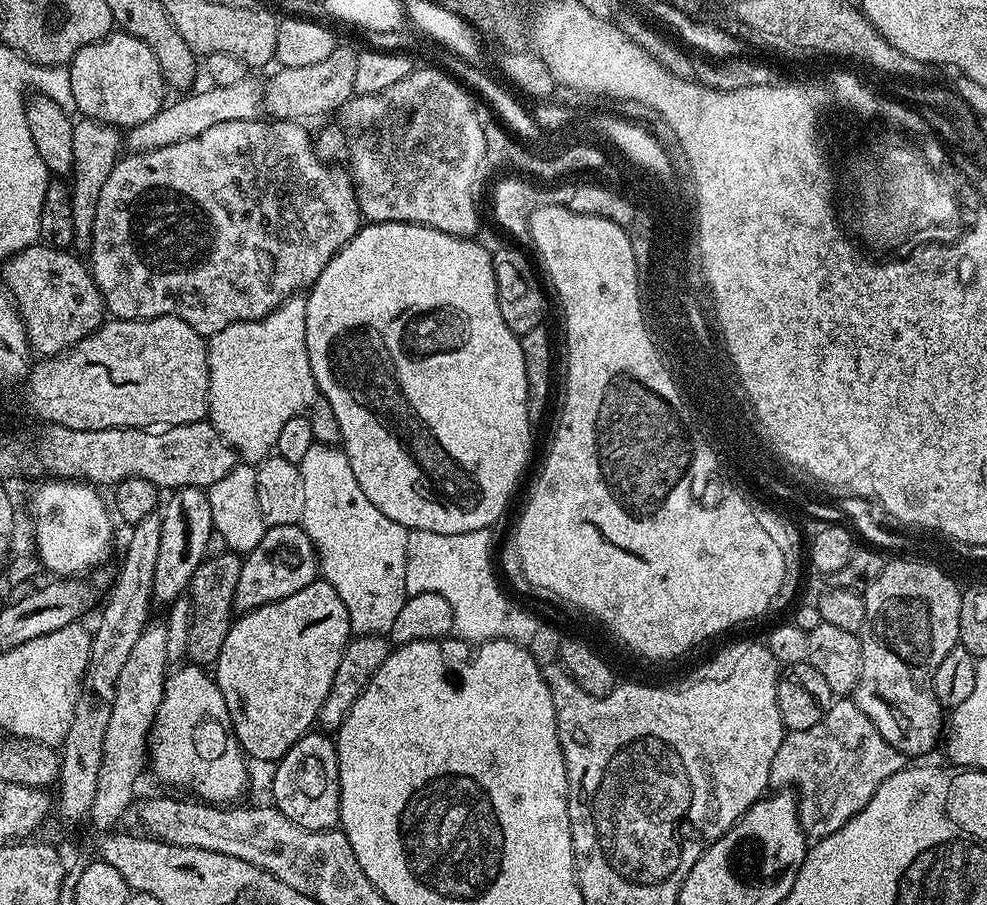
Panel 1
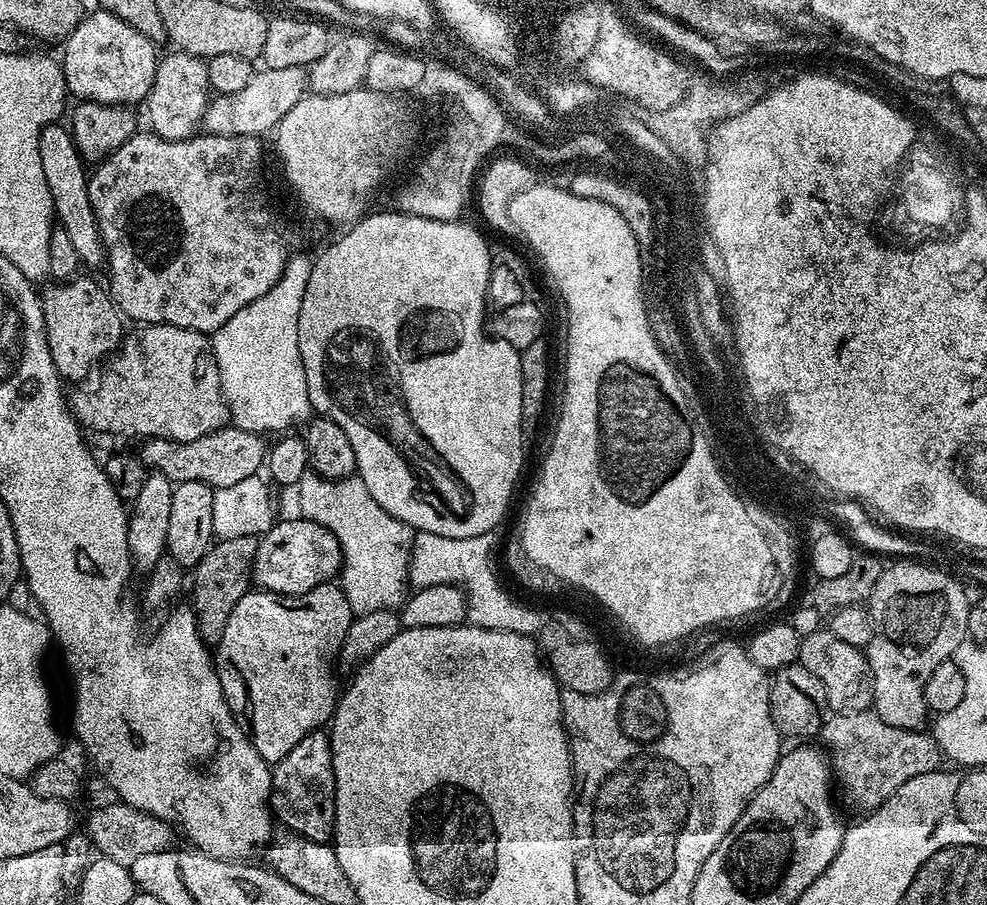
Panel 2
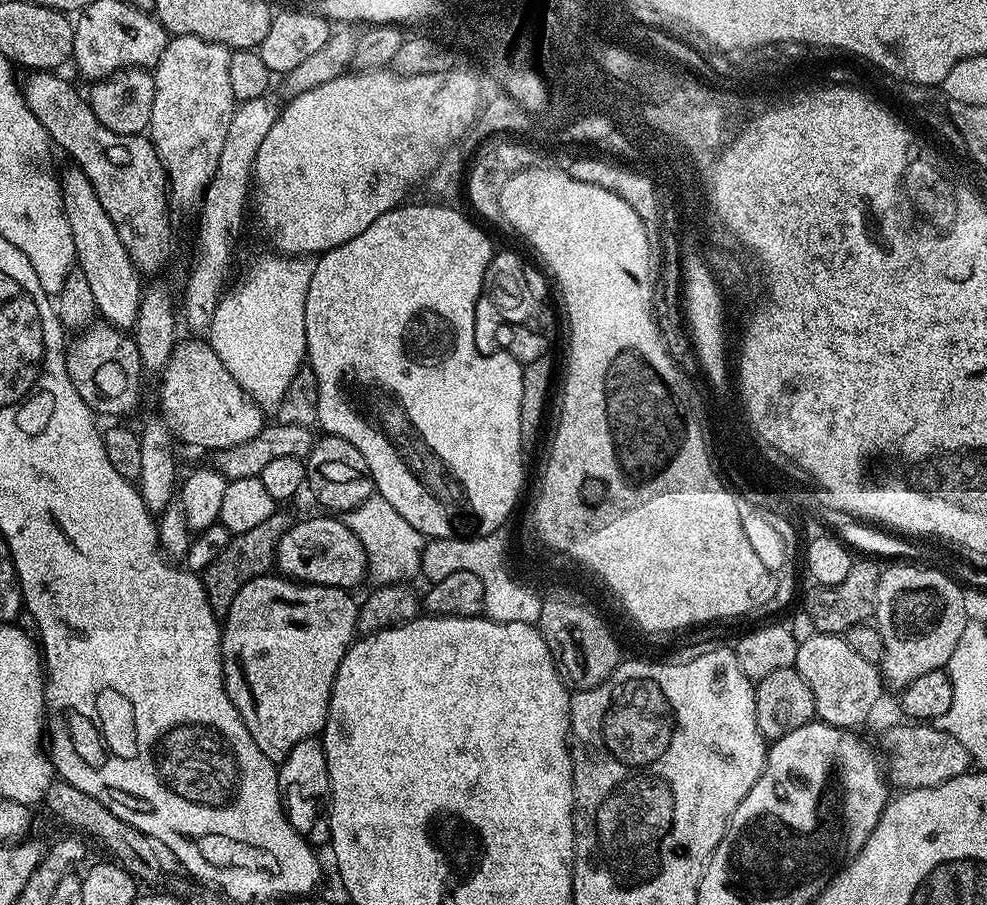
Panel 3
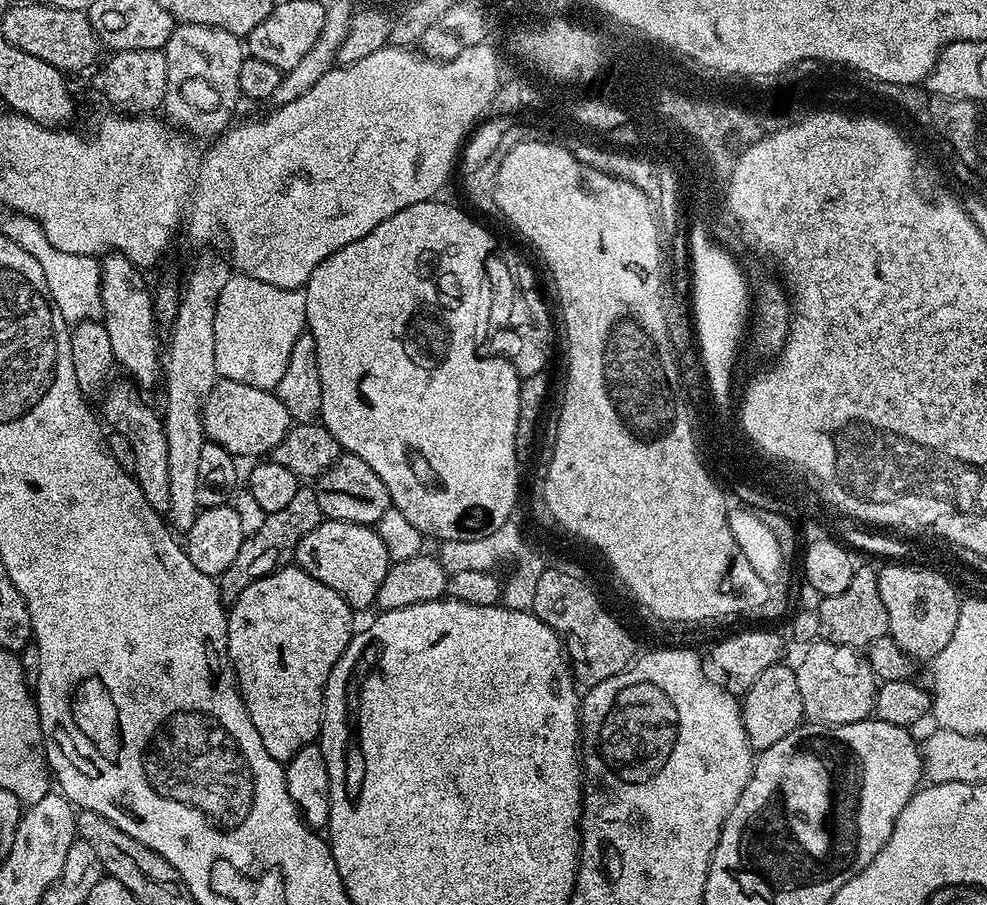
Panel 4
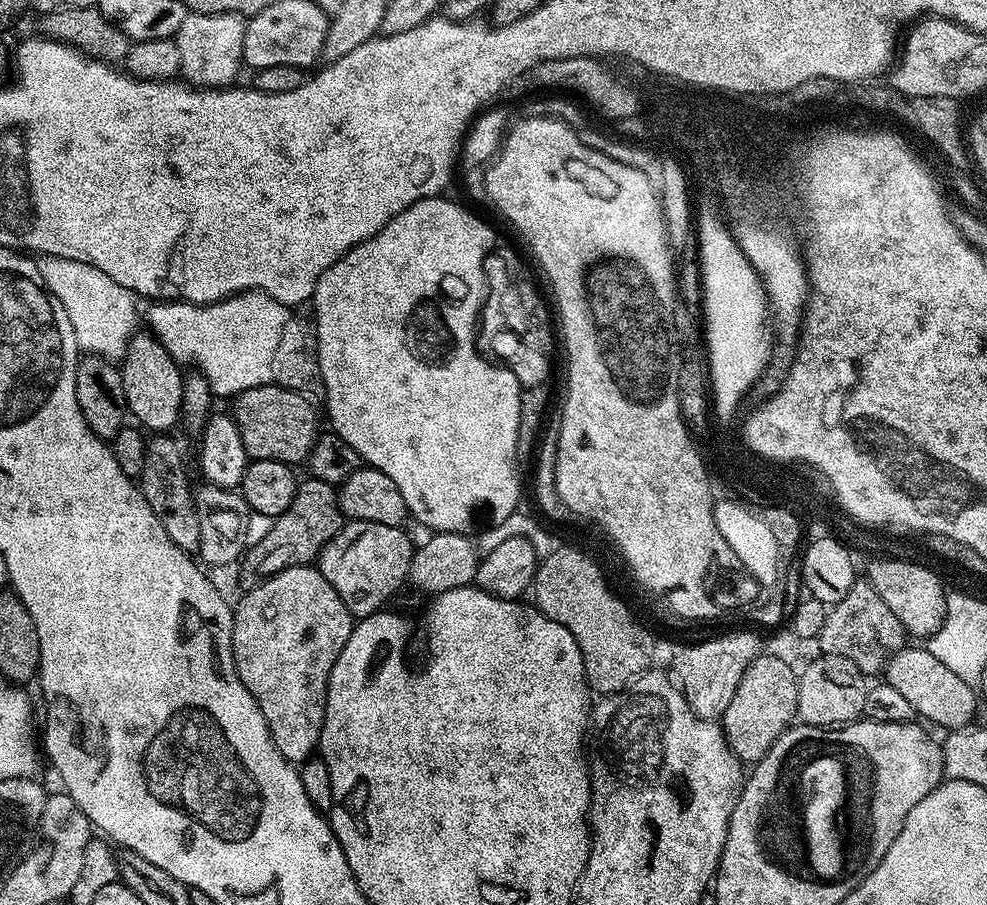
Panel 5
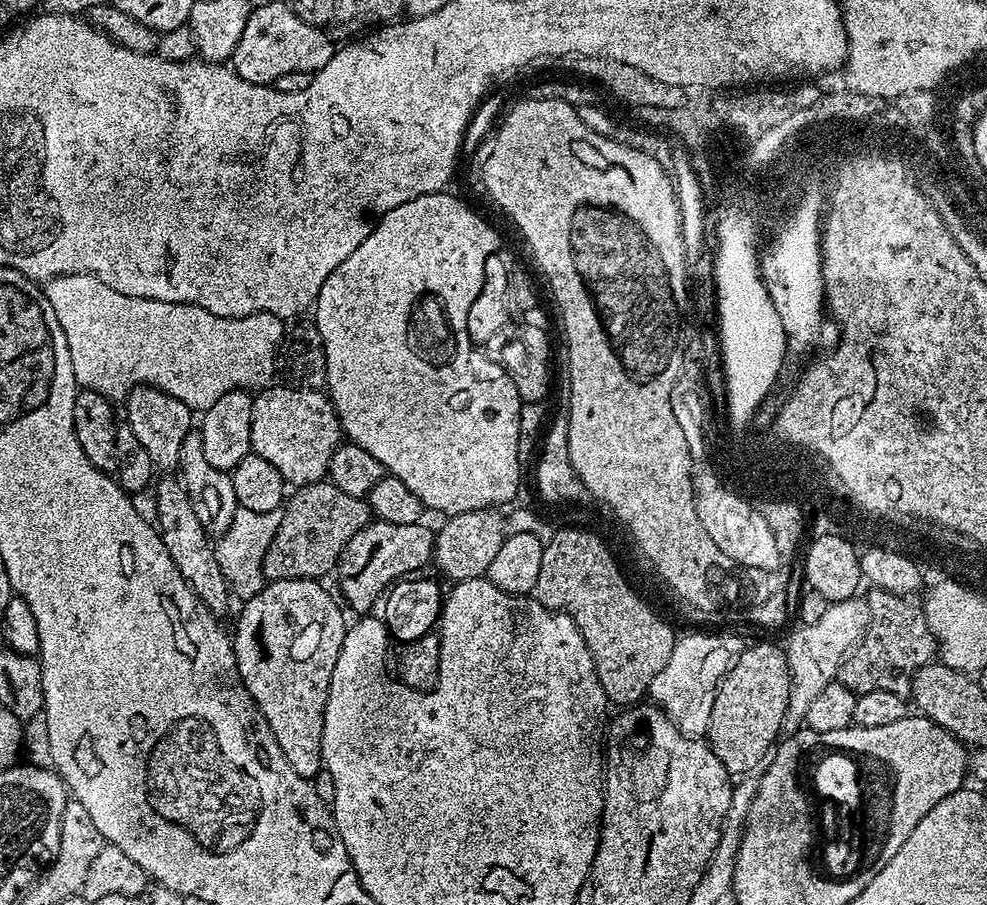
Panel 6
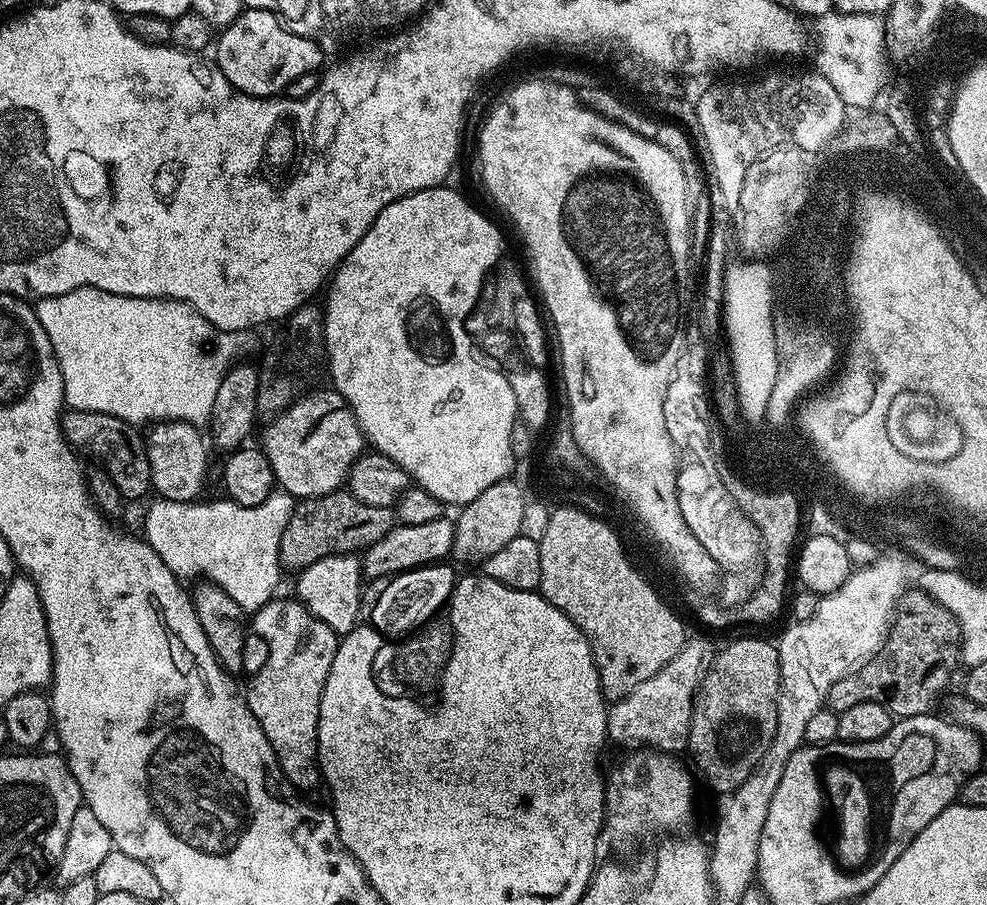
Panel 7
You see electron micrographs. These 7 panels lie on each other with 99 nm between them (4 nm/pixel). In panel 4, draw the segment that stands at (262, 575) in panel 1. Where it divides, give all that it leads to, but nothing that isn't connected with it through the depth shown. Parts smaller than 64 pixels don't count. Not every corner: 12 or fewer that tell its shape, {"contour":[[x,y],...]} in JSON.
{"contour":[[324,518],[294,564],[354,610],[390,567],[375,527]]}

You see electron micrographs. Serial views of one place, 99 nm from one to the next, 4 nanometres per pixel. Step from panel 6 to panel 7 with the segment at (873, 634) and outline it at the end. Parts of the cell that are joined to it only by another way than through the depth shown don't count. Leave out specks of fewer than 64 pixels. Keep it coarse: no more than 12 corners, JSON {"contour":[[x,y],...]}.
{"contour":[[919,586],[900,597],[884,647],[830,686],[927,716],[961,667],[954,614]]}

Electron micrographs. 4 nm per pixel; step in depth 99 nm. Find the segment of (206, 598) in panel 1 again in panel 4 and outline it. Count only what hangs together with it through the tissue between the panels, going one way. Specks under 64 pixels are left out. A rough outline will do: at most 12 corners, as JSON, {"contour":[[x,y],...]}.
{"contour":[[302,486],[267,513],[218,577],[233,604],[250,582],[295,557],[321,519],[318,492]]}

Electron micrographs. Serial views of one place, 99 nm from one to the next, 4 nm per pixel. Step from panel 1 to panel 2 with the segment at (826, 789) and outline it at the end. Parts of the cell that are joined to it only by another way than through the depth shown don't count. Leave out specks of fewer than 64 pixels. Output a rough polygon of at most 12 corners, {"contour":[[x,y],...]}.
{"contour":[[872,710],[818,736],[839,791],[863,810],[941,767],[927,731]]}

